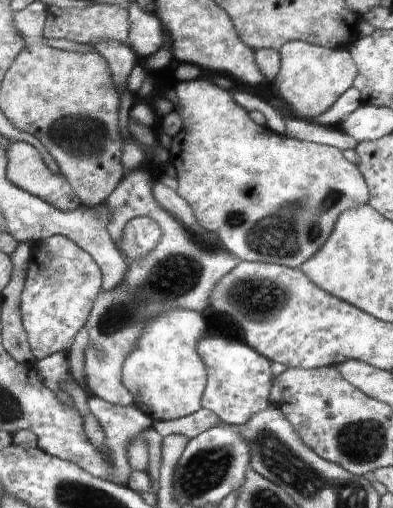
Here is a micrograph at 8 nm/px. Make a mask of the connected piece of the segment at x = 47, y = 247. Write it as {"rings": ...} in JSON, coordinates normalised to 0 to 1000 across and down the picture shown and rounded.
{"rings":[[[137,463],[117,476],[94,476],[79,488],[81,504],[74,508],[74,528],[64,543],[64,567],[53,579],[53,626],[61,630],[66,661],[81,697],[94,709],[125,703],[145,693],[178,689],[188,661],[209,650],[244,598],[249,577],[262,567],[257,526],[226,496],[209,492],[206,484],[181,469]]]}

